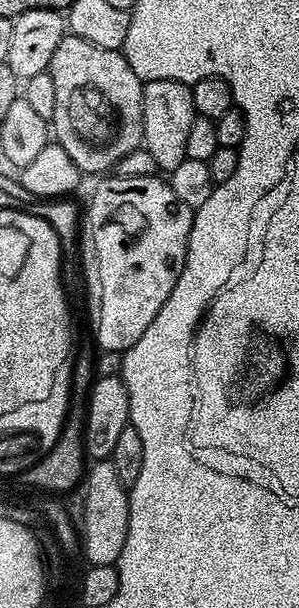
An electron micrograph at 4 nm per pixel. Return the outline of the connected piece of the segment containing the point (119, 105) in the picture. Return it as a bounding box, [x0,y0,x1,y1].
[48,35,143,174]

